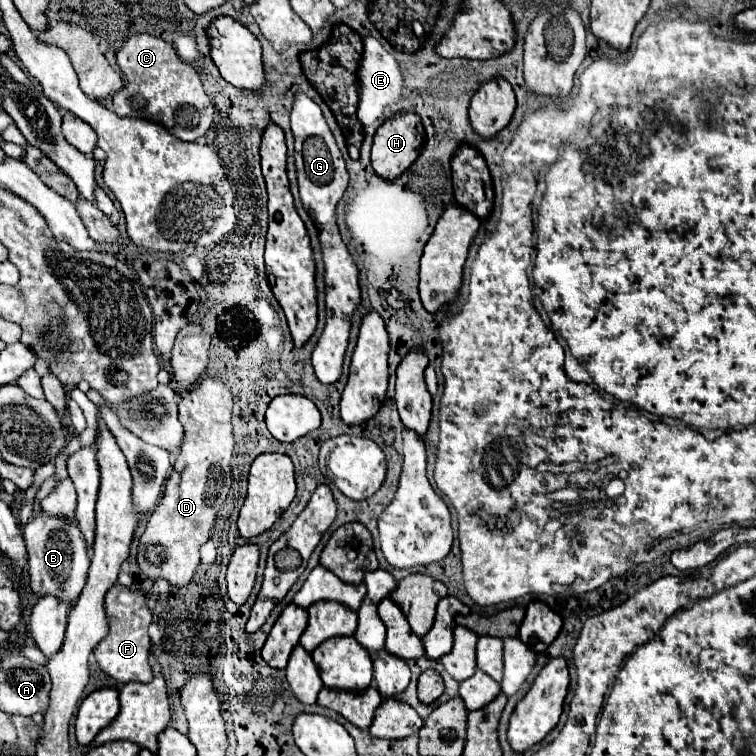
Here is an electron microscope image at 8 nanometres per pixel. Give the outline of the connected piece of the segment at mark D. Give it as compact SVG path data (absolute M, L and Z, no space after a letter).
M208 376L198 386L182 394L178 402L178 416L184 426L182 450L176 458L174 472L166 482L164 496L140 536L138 566L150 580L160 576L180 588L192 580L200 564L198 550L210 538L216 512L230 490L230 458L234 450L230 426L232 392L222 380Z

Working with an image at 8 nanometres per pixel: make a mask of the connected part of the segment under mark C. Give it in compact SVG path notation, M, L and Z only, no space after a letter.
M134 34L124 42L116 60L126 78L124 88L112 98L118 116L136 116L158 122L184 142L196 142L204 136L212 124L214 106L202 88L198 72L184 64L168 42L148 34Z

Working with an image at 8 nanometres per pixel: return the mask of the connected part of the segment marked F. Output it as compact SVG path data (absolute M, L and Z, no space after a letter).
M114 584L106 592L106 618L110 632L108 636L94 648L94 656L102 668L104 674L114 678L120 684L126 682L150 682L152 680L152 668L148 662L150 656L150 636L148 626L152 622L152 614L146 608L146 600L140 592L130 590L122 584Z

